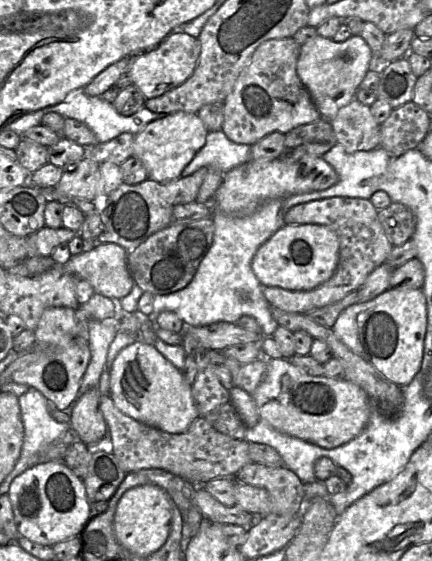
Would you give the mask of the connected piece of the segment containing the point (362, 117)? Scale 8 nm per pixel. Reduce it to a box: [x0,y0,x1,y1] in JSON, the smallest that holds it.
[330,98,381,152]

